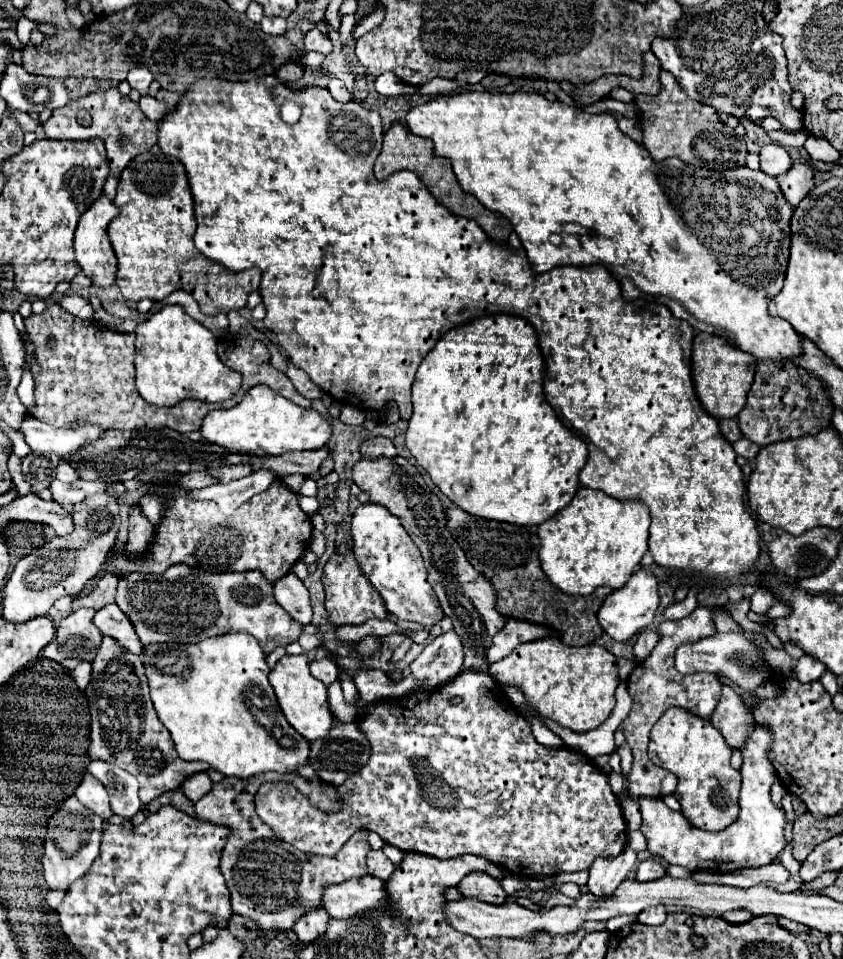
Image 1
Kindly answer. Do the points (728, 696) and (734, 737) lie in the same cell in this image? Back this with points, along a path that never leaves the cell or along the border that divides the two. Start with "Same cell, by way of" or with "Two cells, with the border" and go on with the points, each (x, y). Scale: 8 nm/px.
Same cell, by way of (729, 716)

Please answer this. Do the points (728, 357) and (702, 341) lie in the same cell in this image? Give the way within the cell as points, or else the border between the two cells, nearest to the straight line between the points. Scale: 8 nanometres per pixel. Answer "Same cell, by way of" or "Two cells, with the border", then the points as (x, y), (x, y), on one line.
Same cell, by way of (718, 349)

